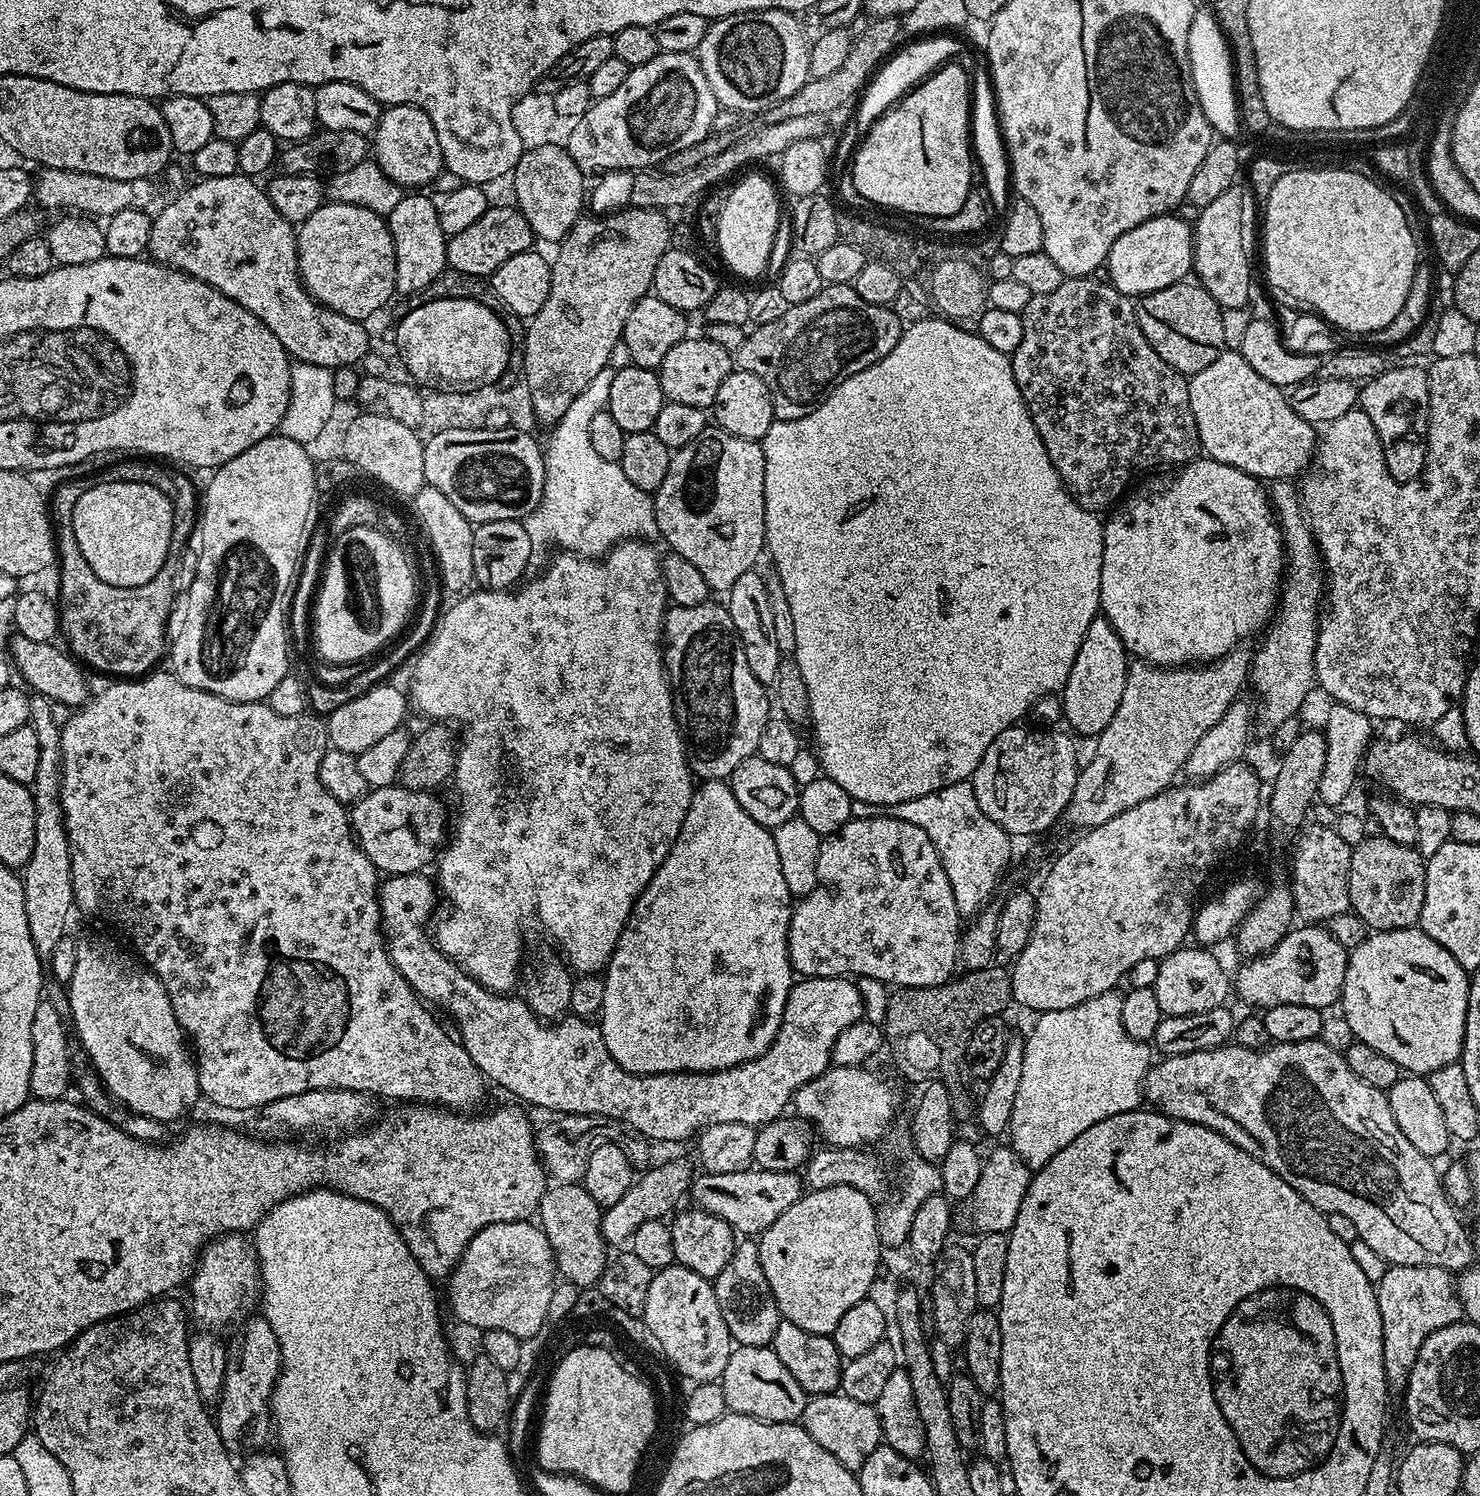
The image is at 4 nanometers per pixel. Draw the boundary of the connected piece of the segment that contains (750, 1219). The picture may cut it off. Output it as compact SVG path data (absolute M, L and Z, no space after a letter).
M755 1166L734 1174L700 1174L692 1181L690 1200L695 1207L722 1218L732 1231L744 1238L756 1238L765 1232L806 1191L803 1179L796 1172L771 1172Z

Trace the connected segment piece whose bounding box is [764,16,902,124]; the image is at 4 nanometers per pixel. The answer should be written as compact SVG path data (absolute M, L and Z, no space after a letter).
M877 17L860 34L853 39L850 55L841 69L834 70L834 74L828 74L824 78L809 79L803 84L801 90L795 91L790 98L775 104L764 114L767 124L786 121L787 118L818 116L827 117L844 107L852 98L853 100L863 91L869 78L875 70L886 60L897 47L898 36L902 34L902 22L899 17Z

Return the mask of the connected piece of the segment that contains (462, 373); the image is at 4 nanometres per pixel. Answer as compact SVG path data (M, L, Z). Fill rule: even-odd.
M425 299L423 303L410 309L396 328L396 344L400 347L401 358L404 359L404 368L409 372L407 375L417 385L425 389L432 388L436 392L477 391L495 385L507 369L508 358L509 338L501 313L476 300Z

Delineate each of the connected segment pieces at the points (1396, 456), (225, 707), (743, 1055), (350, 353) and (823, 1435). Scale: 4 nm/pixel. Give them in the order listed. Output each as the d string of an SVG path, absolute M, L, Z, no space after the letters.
M1400 362L1395 366L1389 366L1385 372L1378 374L1372 380L1363 381L1362 387L1358 392L1358 408L1366 414L1366 418L1370 418L1370 422L1374 422L1374 430L1378 434L1378 438L1384 447L1384 461L1390 470L1390 474L1394 478L1394 482L1405 484L1406 482L1414 482L1422 473L1424 473L1424 460L1400 460L1400 436L1408 436L1412 432L1412 427L1416 423L1421 423L1422 417L1427 413L1430 406L1430 386L1428 385L1427 367L1421 366L1416 362Z
M153 671L139 678L124 678L119 682L112 682L109 688L93 695L79 708L71 713L68 721L63 721L60 729L60 753L62 766L60 767L60 805L64 811L64 825L70 842L70 866L72 867L72 885L74 886L75 907L80 908L88 916L97 916L108 924L113 924L130 943L135 955L148 967L162 982L170 1002L174 1006L174 1018L178 1018L180 1029L190 1041L194 1053L196 1071L200 1073L200 1095L205 1101L217 1104L220 1108L229 1108L232 1112L248 1112L251 1108L261 1110L272 1102L287 1098L294 1094L303 1094L307 1091L330 1090L337 1088L342 1091L362 1092L372 1098L385 1096L388 1102L415 1102L417 1104L430 1104L447 1108L449 1110L472 1110L476 1103L484 1096L486 1077L474 1066L470 1054L466 1054L464 1045L451 1031L444 1032L444 1028L427 1012L416 991L402 978L402 974L394 965L388 953L388 946L384 933L380 927L380 897L378 895L378 873L376 868L366 858L366 854L357 844L352 835L352 822L350 812L345 805L336 799L322 786L320 781L320 767L324 753L330 747L328 739L328 725L319 715L305 714L303 716L283 716L274 714L274 710L266 702L238 702L227 700L213 692L198 690L194 686L186 686L171 671Z
M727 779L700 780L695 785L690 810L686 810L686 818L682 822L682 830L674 846L670 846L662 866L658 866L654 878L650 878L646 890L632 907L628 925L622 930L602 976L605 990L598 1013L598 1027L604 1036L606 1050L610 1050L614 1062L618 1062L622 1070L632 1072L636 1076L653 1076L667 1072L721 1072L745 1064L747 1060L764 1056L766 1050L770 1050L770 1046L775 1042L782 1026L786 1002L794 983L792 963L788 957L788 931L793 907L794 897L782 872L773 833L754 822L754 818L750 818L750 814L742 810Z
M241 174L210 177L201 179L198 183L200 184L193 183L185 188L179 196L168 202L172 204L166 205L160 214L158 212L153 217L148 243L149 255L157 263L206 282L229 296L236 304L250 310L250 314L270 326L270 334L274 334L274 338L282 342L293 361L333 370L359 365L370 352L365 325L324 308L305 290L296 271L297 229L289 220L282 218L282 214L278 214L267 191L261 185L259 188L255 179Z
M835 1391L826 1392L824 1395L813 1395L804 1408L802 1426L822 1446L822 1450L830 1450L842 1466L851 1472L859 1473L862 1462L874 1454L874 1450L882 1442L880 1429L880 1416L871 1404L854 1402L854 1398L846 1398Z

